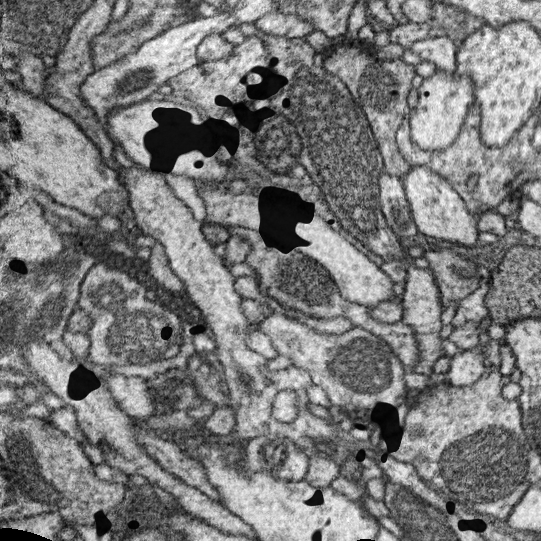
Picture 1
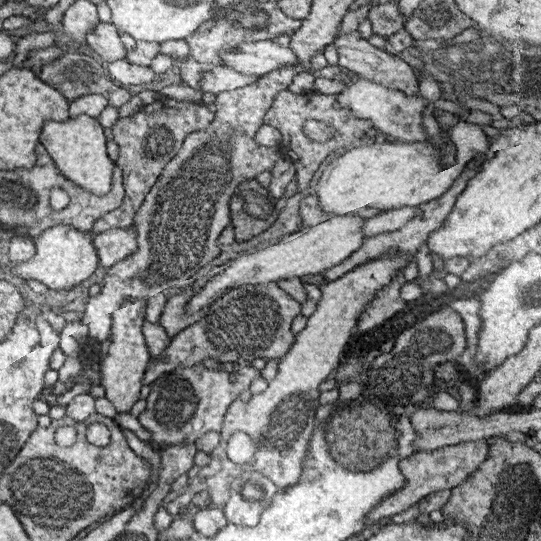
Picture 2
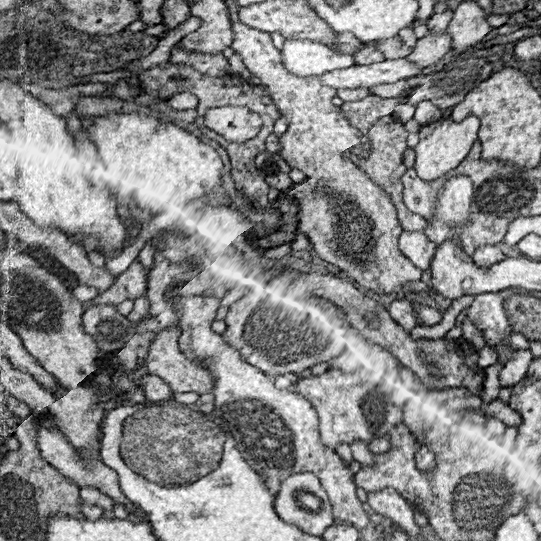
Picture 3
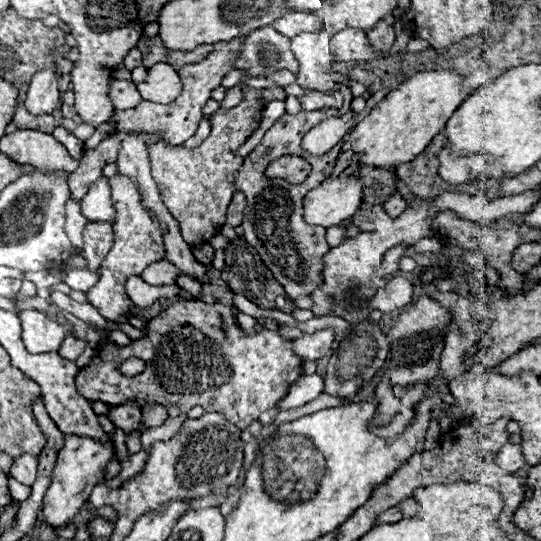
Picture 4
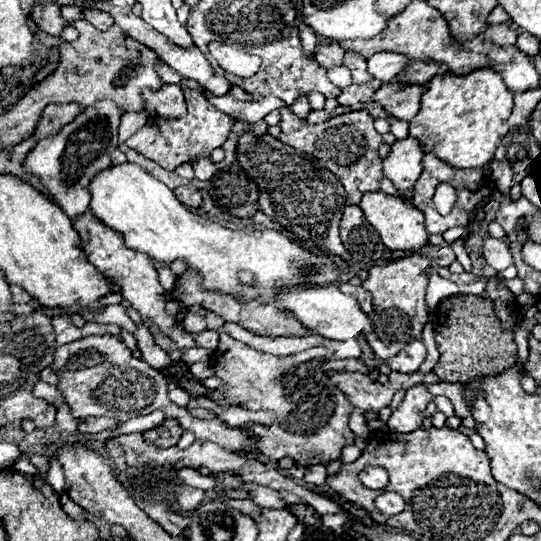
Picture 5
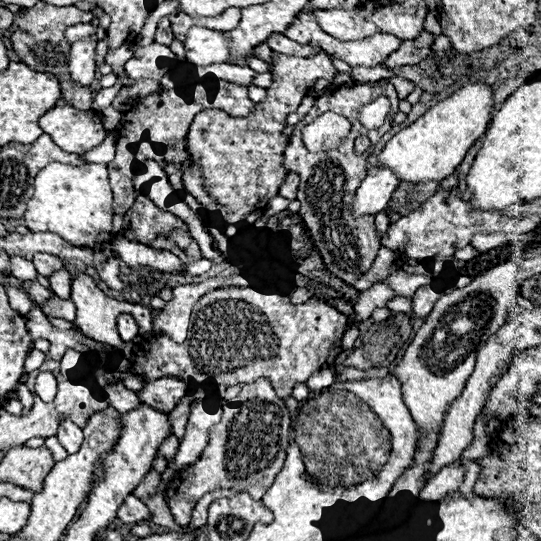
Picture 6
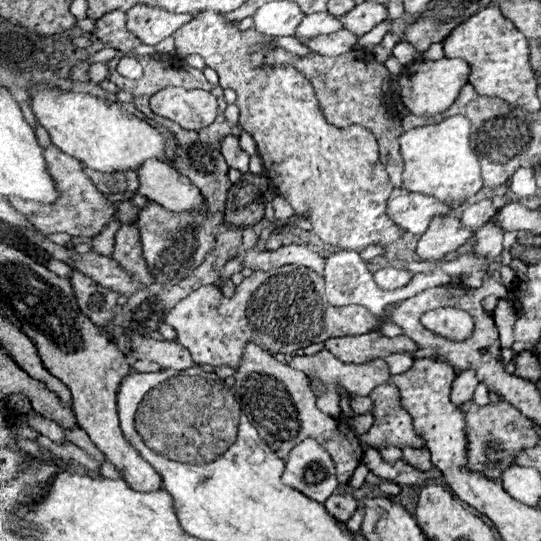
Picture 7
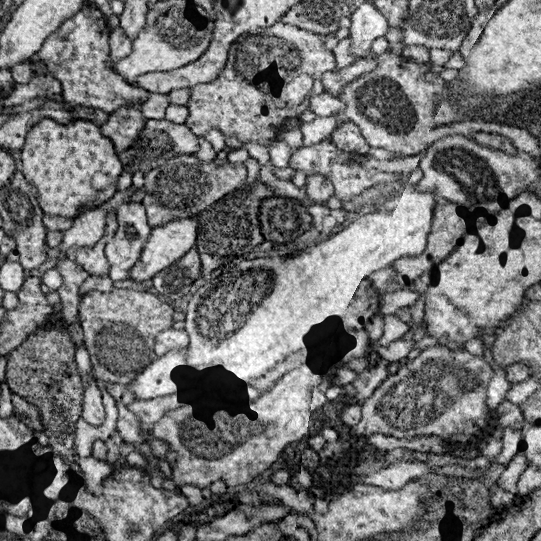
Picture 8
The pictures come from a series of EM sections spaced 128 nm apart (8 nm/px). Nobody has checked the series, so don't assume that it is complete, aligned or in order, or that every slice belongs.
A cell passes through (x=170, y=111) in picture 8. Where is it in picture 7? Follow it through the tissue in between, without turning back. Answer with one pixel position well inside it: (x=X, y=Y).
(x=316, y=2)

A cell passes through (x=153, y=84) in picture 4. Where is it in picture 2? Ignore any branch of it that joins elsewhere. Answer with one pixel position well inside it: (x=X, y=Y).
(x=255, y=59)

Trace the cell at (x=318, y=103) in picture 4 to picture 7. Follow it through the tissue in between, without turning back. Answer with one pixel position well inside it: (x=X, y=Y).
(x=98, y=73)

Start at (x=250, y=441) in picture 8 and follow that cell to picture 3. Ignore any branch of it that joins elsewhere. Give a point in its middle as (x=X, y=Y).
(x=339, y=400)

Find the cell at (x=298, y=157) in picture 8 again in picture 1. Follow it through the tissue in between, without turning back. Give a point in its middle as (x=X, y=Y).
(x=220, y=85)

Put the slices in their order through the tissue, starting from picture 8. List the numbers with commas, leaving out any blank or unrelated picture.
8, 5, 1, 2, 3, 7, 6, 4

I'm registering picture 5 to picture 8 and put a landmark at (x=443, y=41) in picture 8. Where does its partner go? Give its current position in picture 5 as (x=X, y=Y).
(x=77, y=4)

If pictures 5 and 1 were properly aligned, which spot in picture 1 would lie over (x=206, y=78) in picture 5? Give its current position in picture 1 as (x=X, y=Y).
(x=265, y=27)

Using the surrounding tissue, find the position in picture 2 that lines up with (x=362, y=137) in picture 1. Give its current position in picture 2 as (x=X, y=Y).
(x=162, y=192)

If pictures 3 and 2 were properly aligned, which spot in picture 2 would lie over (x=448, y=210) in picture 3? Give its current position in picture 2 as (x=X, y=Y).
(x=66, y=210)

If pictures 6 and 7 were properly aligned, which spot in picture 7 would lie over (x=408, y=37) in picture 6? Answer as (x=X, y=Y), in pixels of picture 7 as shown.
(x=106, y=13)

